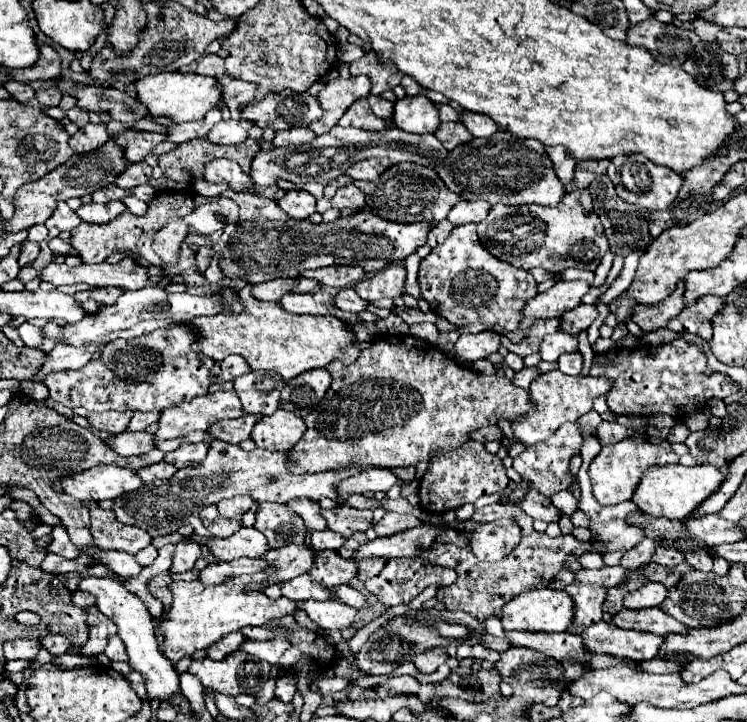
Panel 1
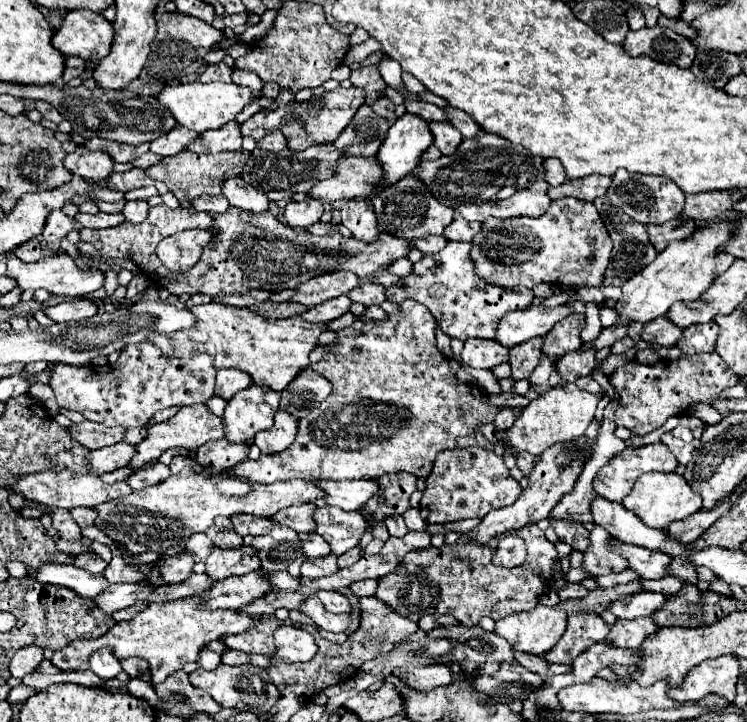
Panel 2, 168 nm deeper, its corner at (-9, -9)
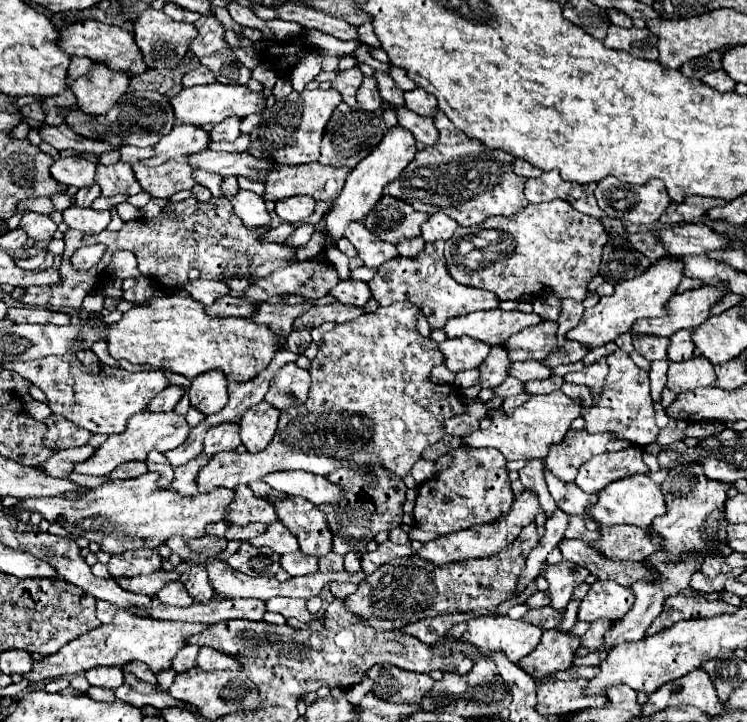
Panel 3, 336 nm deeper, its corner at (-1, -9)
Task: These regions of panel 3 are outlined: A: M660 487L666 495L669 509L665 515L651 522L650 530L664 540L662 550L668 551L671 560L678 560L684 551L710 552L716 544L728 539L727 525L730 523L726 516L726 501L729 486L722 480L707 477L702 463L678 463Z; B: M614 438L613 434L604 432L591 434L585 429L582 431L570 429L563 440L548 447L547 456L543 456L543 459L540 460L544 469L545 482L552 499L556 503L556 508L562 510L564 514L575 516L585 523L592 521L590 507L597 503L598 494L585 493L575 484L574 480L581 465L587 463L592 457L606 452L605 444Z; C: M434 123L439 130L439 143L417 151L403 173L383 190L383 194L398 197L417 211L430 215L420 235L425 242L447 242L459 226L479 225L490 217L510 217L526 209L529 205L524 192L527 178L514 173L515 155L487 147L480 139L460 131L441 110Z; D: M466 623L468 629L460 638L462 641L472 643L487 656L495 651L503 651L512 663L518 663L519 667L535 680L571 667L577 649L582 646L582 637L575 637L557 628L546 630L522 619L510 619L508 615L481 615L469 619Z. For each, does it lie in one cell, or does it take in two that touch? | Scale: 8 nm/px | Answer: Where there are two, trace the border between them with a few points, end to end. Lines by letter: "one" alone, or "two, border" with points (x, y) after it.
A: one
B: two, border (544, 471), (547, 470), (564, 481), (573, 482)
C: two, border (430, 216), (434, 212), (443, 212), (459, 225)
D: two, border (545, 629), (538, 644), (517, 662)

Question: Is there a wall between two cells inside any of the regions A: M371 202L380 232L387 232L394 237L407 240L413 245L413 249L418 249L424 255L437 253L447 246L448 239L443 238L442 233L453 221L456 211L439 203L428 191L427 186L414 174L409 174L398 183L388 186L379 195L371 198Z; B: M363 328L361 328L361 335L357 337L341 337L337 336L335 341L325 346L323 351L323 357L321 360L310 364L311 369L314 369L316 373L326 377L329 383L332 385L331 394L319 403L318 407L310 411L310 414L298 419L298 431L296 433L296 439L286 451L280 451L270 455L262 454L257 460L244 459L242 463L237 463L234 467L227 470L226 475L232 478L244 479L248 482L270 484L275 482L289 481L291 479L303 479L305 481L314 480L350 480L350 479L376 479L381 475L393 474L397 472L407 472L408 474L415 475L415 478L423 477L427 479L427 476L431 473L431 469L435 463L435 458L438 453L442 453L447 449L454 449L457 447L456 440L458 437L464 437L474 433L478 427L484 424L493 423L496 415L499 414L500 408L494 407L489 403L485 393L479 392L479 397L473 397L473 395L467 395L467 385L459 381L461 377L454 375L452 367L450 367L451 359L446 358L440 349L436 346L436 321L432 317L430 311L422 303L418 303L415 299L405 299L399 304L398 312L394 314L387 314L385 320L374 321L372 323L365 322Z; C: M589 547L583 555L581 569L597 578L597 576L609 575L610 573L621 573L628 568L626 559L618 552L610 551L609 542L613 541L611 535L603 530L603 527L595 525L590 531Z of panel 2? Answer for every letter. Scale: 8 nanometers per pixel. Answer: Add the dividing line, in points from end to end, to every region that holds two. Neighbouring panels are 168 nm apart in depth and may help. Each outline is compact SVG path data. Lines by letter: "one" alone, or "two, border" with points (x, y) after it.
A: two, border (441, 235), (426, 234), (416, 238), (411, 243)
B: one
C: one

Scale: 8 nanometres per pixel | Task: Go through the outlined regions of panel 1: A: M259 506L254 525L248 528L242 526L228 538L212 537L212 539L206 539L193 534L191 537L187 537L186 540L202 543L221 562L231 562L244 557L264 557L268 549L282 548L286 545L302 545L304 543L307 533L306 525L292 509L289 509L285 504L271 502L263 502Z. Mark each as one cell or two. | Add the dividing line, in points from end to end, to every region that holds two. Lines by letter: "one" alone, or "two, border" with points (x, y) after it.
A: two, border (253, 526), (266, 538), (269, 548)

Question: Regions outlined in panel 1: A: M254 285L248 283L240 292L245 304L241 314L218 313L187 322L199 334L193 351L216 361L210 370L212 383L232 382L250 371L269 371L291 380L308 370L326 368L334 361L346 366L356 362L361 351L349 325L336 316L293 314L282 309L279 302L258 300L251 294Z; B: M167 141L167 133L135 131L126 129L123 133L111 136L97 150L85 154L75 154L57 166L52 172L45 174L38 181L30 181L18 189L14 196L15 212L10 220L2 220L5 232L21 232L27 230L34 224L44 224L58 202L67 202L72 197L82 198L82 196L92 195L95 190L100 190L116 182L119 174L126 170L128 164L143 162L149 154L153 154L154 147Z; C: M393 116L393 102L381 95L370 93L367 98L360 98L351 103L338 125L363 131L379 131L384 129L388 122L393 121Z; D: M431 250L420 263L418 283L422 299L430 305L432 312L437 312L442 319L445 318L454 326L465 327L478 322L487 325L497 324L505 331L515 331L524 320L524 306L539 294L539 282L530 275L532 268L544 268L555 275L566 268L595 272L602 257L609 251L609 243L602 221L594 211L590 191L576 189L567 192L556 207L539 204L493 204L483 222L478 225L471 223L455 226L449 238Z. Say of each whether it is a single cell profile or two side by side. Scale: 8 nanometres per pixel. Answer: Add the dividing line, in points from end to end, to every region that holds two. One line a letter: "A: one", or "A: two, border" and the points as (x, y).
A: two, border (216, 362), (230, 354), (238, 354), (251, 370)
B: two, border (115, 136), (115, 141), (123, 149), (123, 154), (128, 163)
C: two, border (367, 98), (369, 108), (387, 122)
D: two, border (477, 225), (478, 240), (492, 254), (518, 268), (529, 271)

